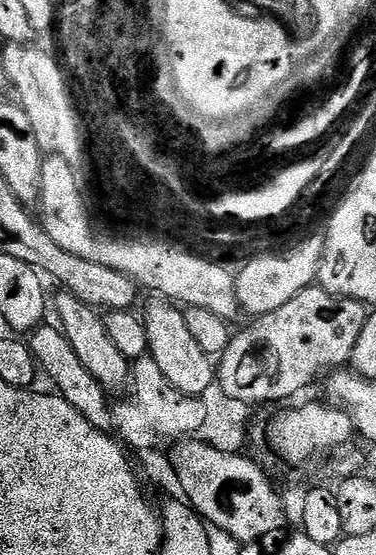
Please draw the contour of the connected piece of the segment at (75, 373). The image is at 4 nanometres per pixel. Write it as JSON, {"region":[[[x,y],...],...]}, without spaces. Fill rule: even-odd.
{"region":[[[42,325],[28,336],[27,342],[33,351],[33,356],[37,359],[40,370],[48,376],[56,394],[71,405],[75,405],[75,409],[79,409],[79,413],[83,413],[83,417],[87,417],[91,425],[95,425],[100,431],[108,432],[109,426],[113,423],[113,411],[109,408],[110,392],[106,391],[102,383],[95,381],[91,373],[87,373],[83,361],[79,361],[75,349],[71,349],[71,341],[67,341],[60,326]]]}

